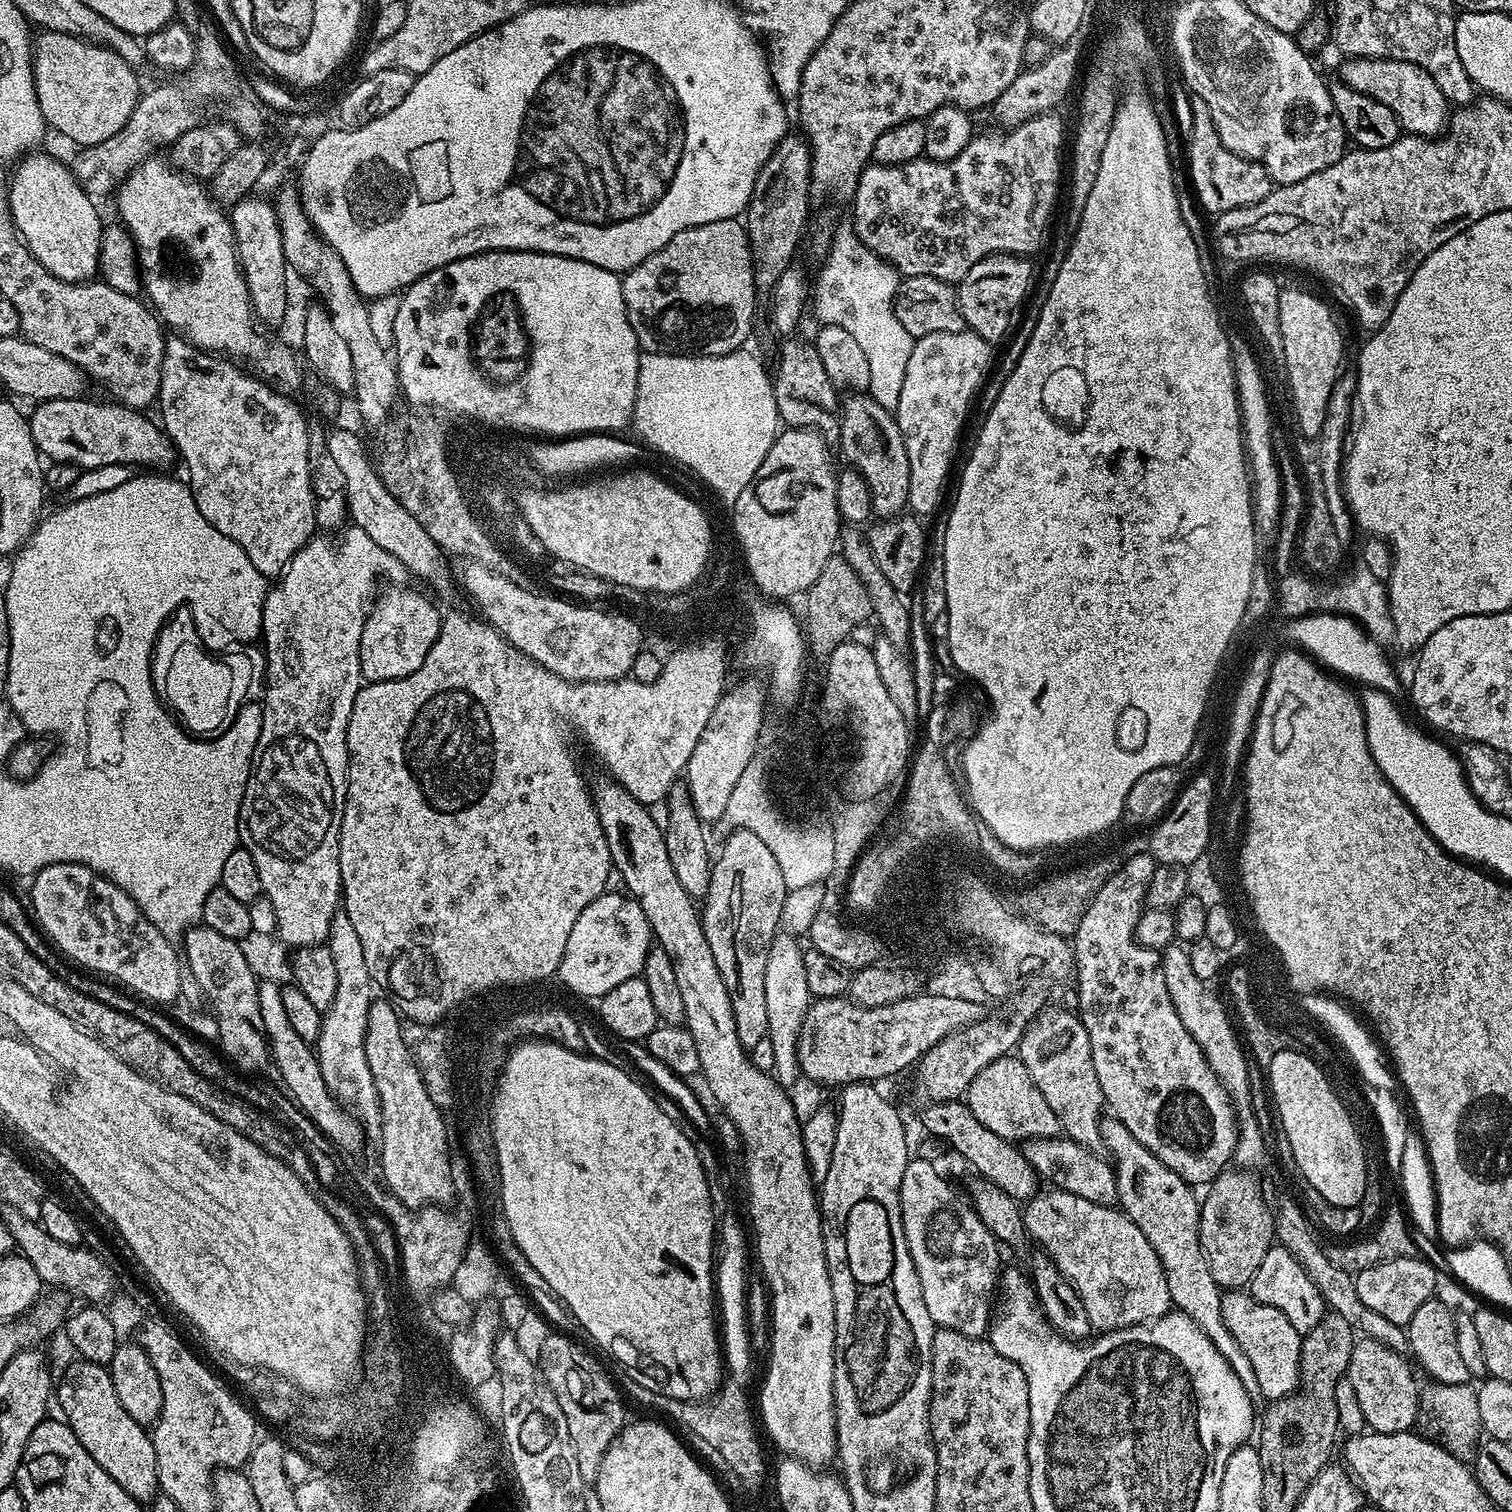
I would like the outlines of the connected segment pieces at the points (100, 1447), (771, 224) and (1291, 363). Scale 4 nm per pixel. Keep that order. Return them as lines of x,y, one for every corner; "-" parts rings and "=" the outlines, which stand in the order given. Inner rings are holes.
73,1359
73,1364
58,1376
54,1388
54,1400
60,1403
59,1415
65,1424
82,1442
86,1454
138,1501
151,1501
158,1492
156,1483
156,1459
152,1437
145,1425
134,1422
126,1410
122,1410
122,1402
118,1402
118,1394
114,1394
114,1382
107,1367
89,1360
=
785,135
772,151
772,156
758,174
746,209
746,231
748,243
752,246
752,273
760,294
771,294
776,289
778,278
782,278
787,268
793,267
796,247
800,239
805,239
810,224
808,200
812,196
812,149
807,139
792,135
=
1287,288
1278,298
1278,322
1282,330
1284,359
1282,367
1288,371
1288,388
1292,391
1292,404
1296,407
1296,424
1304,436
1316,438
1322,430
1326,404
1344,360
1344,340
1332,312
1312,292
1300,288

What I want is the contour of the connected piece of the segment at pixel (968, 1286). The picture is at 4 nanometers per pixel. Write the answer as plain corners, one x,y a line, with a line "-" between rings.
909,1159
900,1187
900,1213
908,1249
918,1270
918,1282
922,1286
926,1310
930,1310
930,1318
937,1328
949,1328
958,1334
980,1338
990,1328
990,1317
993,1315
992,1291
996,1288
1001,1249
996,1237
980,1221
975,1207
965,1204
956,1197
955,1190
944,1181
943,1174
930,1161

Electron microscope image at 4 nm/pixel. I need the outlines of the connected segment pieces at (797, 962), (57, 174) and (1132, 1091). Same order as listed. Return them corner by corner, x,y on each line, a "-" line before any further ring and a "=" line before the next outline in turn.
781,931
770,946
770,954
766,958
766,1016
768,1018
768,1037
770,1044
774,1046
774,1066
772,1072
776,1081
785,1086
791,1086
796,1079
801,1079
800,1058
796,1053
800,1031
804,1016
808,1013
808,1006
813,999
810,994
810,986
806,986
806,966
804,965
805,949
795,935
789,931
=
40,151
25,155
15,165
16,173
11,173
8,201
12,221
16,223
16,231
30,254
34,254
50,274
71,284
91,281
100,266
102,231
100,216
92,205
95,204
93,197
77,182
67,163
63,164
=
1147,851
1138,853
1137,856
1129,856
1123,861
1125,864
1113,874
1105,879
1093,897
1087,910
1082,914
1081,920
1076,926
1076,930
1070,937
1073,954
1075,956
1074,977
1076,976
1076,1000
1080,1003
1078,1015
1082,1026
1086,1026
1086,1034
1090,1034
1090,1054
1094,1058
1094,1074
1098,1074
1098,1086
1102,1086
1104,1103
1114,1113
1114,1116
1125,1124
1135,1139
1150,1150
1158,1159
1177,1172
1191,1186
1207,1186
1229,1167
1236,1151
1236,1114
1232,1111
1232,1101
1229,1100
1226,1090
1218,1082
1218,1078
1210,1070
1198,1042
1194,1042
1192,1035
1182,1026
1182,1018
1174,1010
1174,1002
1170,994
1166,994
1166,982
1162,978
1160,969
1161,953
1154,949
1142,948
1135,938
1136,923
1145,907
1145,897
1149,895
1148,887
1152,884
1152,879
1156,876
1158,865
1156,859

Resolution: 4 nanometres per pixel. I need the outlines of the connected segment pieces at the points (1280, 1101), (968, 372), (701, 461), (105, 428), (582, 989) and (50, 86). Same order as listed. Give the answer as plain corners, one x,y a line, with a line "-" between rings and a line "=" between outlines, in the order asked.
1283,1055
1277,1056
1276,1062
1268,1066
1266,1075
1268,1084
1272,1087
1272,1100
1276,1103
1277,1114
1280,1115
1280,1124
1284,1127
1283,1139
1292,1152
1293,1162
1300,1175
1334,1206
1359,1208
1370,1179
1370,1160
1358,1145
1351,1125
1336,1103
1335,1096
1329,1092
1324,1080
1321,1080
1320,1072
1300,1056
=
967,330
926,334
915,341
894,415
910,458
908,508
917,517
930,515
944,496
944,479
952,468
956,439
993,363
993,345
=
737,350
725,356
693,356
691,354
672,355
670,353
650,353
644,352
640,357
640,373
638,374
638,386
636,387
636,411
634,413
634,428
640,431
639,439
645,445
657,448
664,456
669,456
672,460
677,460
680,464
685,464
692,472
697,472
722,499
728,502
735,502
738,494
746,490
758,474
758,466
770,454
770,446
776,441
778,433
782,428
780,411
776,405
776,399
772,393
772,380
770,372
764,369
764,364
756,356
751,356
748,350
=
88,399
41,400
33,407
36,409
30,412
28,425
41,457
57,464
76,464
82,470
98,466
114,466
115,464
126,464
136,470
168,470
175,460
177,463
178,453
172,441
155,419
153,419
154,421
147,420
143,411
128,408
124,404
115,402
103,404
100,400
=
605,891
604,895
590,902
590,906
582,910
582,914
578,914
578,922
574,922
570,938
566,938
566,950
562,954
558,980
580,996
605,996
610,990
614,990
614,986
622,986
622,982
637,979
643,973
648,952
653,947
652,927
640,903
627,894
=
41,31
34,40
34,55
32,58
32,77
36,83
38,106
44,115
45,125
56,132
61,132
68,140
73,140
76,146
87,146
106,142
106,138
114,138
122,126
130,118
136,101
142,95
142,87
136,81
133,65
128,64
117,52
109,48
101,48
98,44
89,44
78,36
62,34
61,32

